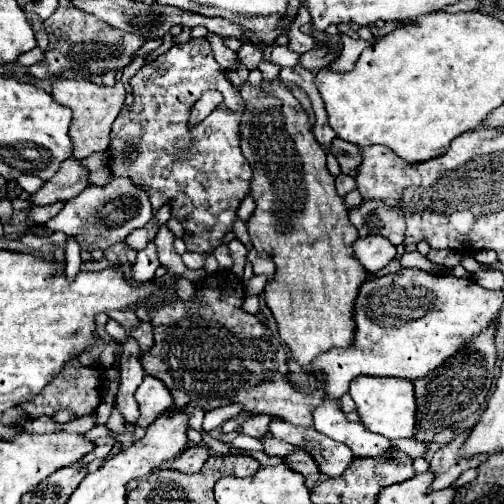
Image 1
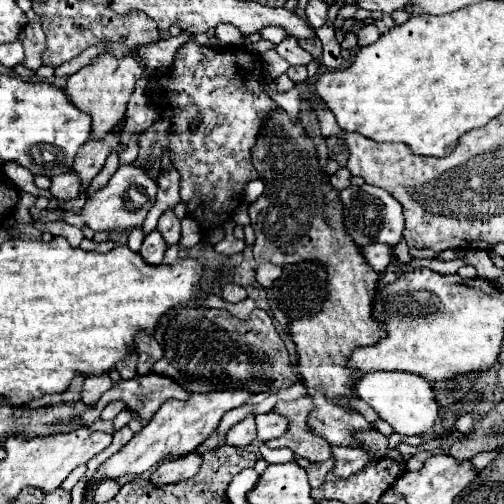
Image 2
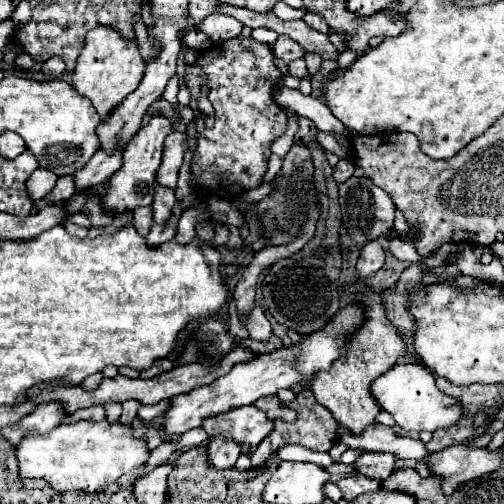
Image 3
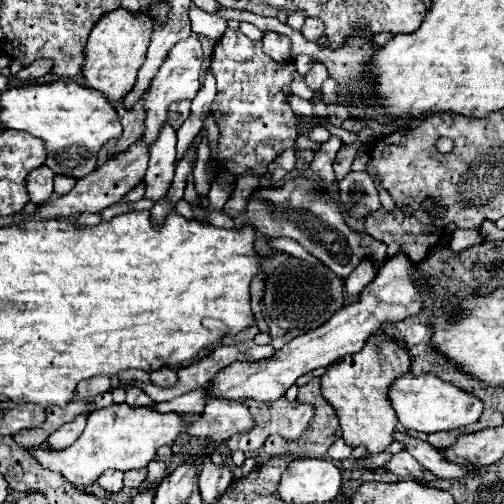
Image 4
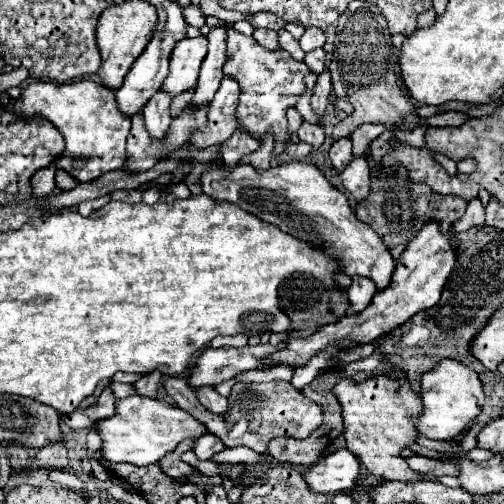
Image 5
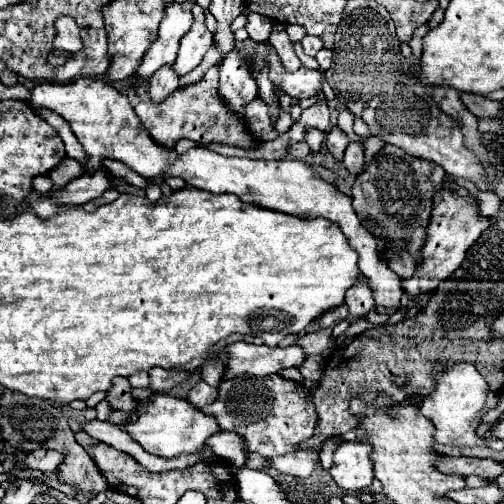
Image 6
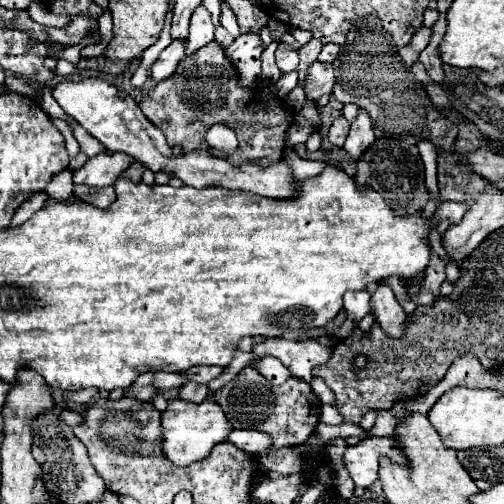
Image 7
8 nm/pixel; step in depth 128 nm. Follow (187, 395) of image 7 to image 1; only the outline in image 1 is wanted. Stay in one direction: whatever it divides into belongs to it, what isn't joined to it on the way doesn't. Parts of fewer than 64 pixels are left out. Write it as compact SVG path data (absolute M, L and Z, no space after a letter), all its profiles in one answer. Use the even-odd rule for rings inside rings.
M274 418L270 422L270 434L274 438L280 438L280 440L292 444L292 446L306 448L318 462L320 472L328 474L330 478L342 476L342 472L354 460L354 454L346 444L336 442L336 440L320 434L314 428L300 428L300 426L284 424L282 420Z

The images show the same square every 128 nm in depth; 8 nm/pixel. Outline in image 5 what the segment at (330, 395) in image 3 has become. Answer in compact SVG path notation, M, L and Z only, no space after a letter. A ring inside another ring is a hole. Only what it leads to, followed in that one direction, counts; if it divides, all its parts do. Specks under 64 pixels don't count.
M388 376L370 378L362 384L354 384L350 380L342 380L334 386L334 394L338 396L342 404L342 416L344 416L344 438L346 448L356 452L360 456L360 462L366 466L366 470L382 480L398 480L398 482L416 482L422 480L418 472L414 472L406 458L402 456L402 450L416 444L416 420L420 416L420 396L412 392L408 382L390 380Z

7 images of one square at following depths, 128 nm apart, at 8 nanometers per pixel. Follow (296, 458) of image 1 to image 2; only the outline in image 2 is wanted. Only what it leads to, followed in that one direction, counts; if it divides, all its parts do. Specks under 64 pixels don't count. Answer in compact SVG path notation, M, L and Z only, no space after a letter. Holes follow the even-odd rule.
M331 457L324 462L313 462L306 468L308 480L312 488L320 488L325 481L327 473L333 468L334 459Z

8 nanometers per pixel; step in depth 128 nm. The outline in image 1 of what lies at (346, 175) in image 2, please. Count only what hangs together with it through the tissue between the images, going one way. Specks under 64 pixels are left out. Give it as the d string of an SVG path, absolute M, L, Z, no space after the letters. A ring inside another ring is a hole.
M340 174L338 178L336 178L336 192L340 194L340 196L346 196L350 190L354 190L356 188L356 180L352 178L352 176L346 176L346 174Z

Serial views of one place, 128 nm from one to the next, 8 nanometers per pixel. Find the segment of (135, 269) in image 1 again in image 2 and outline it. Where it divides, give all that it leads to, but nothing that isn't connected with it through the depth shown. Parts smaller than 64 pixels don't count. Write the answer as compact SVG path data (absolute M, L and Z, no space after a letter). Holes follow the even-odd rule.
M154 230L154 232L146 234L144 244L140 248L140 254L144 256L144 260L148 260L148 264L160 264L166 248L168 248L166 240L162 238L162 234L158 230Z

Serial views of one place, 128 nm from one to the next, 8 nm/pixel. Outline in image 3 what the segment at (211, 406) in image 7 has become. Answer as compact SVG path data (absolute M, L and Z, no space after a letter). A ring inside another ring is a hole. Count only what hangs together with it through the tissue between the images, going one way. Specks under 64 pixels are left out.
M104 418L100 422L82 420L76 424L60 424L46 436L28 432L16 446L16 456L20 462L20 476L44 478L60 494L78 496L82 492L92 494L98 488L116 482L122 474L142 466L148 460L150 450L146 438L134 438L132 424L108 422Z

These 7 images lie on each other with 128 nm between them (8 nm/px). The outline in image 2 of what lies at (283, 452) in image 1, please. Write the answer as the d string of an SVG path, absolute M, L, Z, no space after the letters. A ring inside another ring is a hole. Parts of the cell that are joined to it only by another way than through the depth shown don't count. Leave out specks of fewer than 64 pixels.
M306 396L294 402L278 402L274 410L288 418L288 430L280 438L268 440L268 448L292 448L310 462L324 462L330 458L330 442L308 428L308 414L314 410L312 398Z

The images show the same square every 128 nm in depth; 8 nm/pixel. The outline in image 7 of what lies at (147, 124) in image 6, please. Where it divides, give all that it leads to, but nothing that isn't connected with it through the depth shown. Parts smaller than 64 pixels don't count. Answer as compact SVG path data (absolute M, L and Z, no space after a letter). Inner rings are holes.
M202 52L184 56L172 76L160 80L142 96L140 108L144 116L164 132L168 146L178 146L182 154L204 150L204 134L212 124L230 126L238 136L238 148L222 158L232 166L256 164L268 168L278 164L284 154L284 138L294 122L294 110L290 110L284 100L268 98L258 88L252 90L240 86L236 66L230 62L230 58L208 64L204 62Z

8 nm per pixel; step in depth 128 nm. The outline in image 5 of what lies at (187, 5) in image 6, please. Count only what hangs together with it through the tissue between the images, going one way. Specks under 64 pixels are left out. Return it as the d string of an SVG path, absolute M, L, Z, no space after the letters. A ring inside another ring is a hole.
M164 2L158 4L158 26L154 32L154 38L150 40L150 44L146 46L146 50L138 56L138 60L134 62L134 66L130 68L130 72L124 78L122 88L116 90L116 100L120 104L120 110L126 116L134 116L136 112L142 112L144 104L148 102L148 98L162 86L164 76L168 76L168 64L170 64L170 54L172 48L178 40L182 40L186 36L186 20L184 20L184 12L182 8L164 8Z

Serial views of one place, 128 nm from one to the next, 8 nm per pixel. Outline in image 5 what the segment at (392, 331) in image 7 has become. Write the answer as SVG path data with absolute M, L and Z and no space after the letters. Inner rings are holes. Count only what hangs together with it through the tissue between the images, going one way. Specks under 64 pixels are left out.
M76 80L68 84L56 82L32 82L22 90L22 98L16 100L12 112L26 118L50 120L66 140L66 148L56 160L56 168L66 170L80 182L90 182L104 172L126 166L126 138L130 132L130 118L124 116L114 98L114 90L92 80ZM292 160L270 166L262 172L252 164L238 162L234 166L226 166L220 162L220 166L210 164L206 168L200 184L204 194L212 198L228 200L260 220L276 224L284 232L292 232L292 236L320 244L332 252L332 256L342 260L344 274L366 276L378 290L390 286L396 262L392 260L388 248L384 248L384 242L376 236L376 232L372 232L372 228L368 228L368 224L362 224L356 218L344 192L334 188L314 164Z

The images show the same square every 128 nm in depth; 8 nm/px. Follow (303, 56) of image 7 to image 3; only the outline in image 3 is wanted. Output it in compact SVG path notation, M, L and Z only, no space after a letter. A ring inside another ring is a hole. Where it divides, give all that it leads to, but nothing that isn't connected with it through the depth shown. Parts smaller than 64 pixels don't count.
M306 12L306 24L318 32L324 32L328 34L328 28L326 28L326 22L320 14L314 14L314 12Z

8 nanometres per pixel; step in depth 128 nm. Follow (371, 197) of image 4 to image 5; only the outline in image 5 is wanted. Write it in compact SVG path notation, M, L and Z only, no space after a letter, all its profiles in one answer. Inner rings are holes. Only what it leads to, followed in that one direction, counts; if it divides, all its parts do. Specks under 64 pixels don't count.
M352 156L350 164L344 168L342 184L356 198L362 200L370 192L370 166L366 156Z

